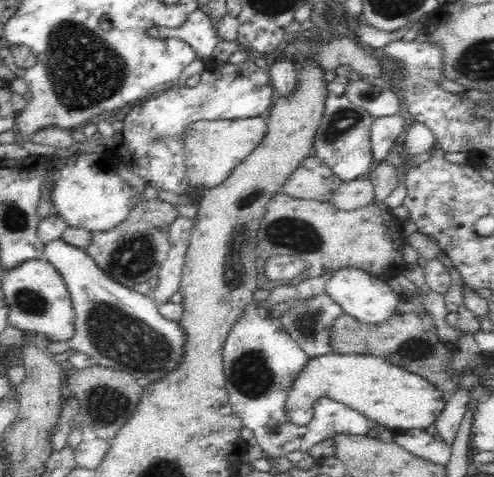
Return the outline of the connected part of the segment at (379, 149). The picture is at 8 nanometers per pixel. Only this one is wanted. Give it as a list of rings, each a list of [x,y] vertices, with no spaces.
[[[389,115],[373,120],[371,126],[370,147],[375,165],[385,161],[389,150],[399,141],[401,134],[408,128],[405,115]]]

